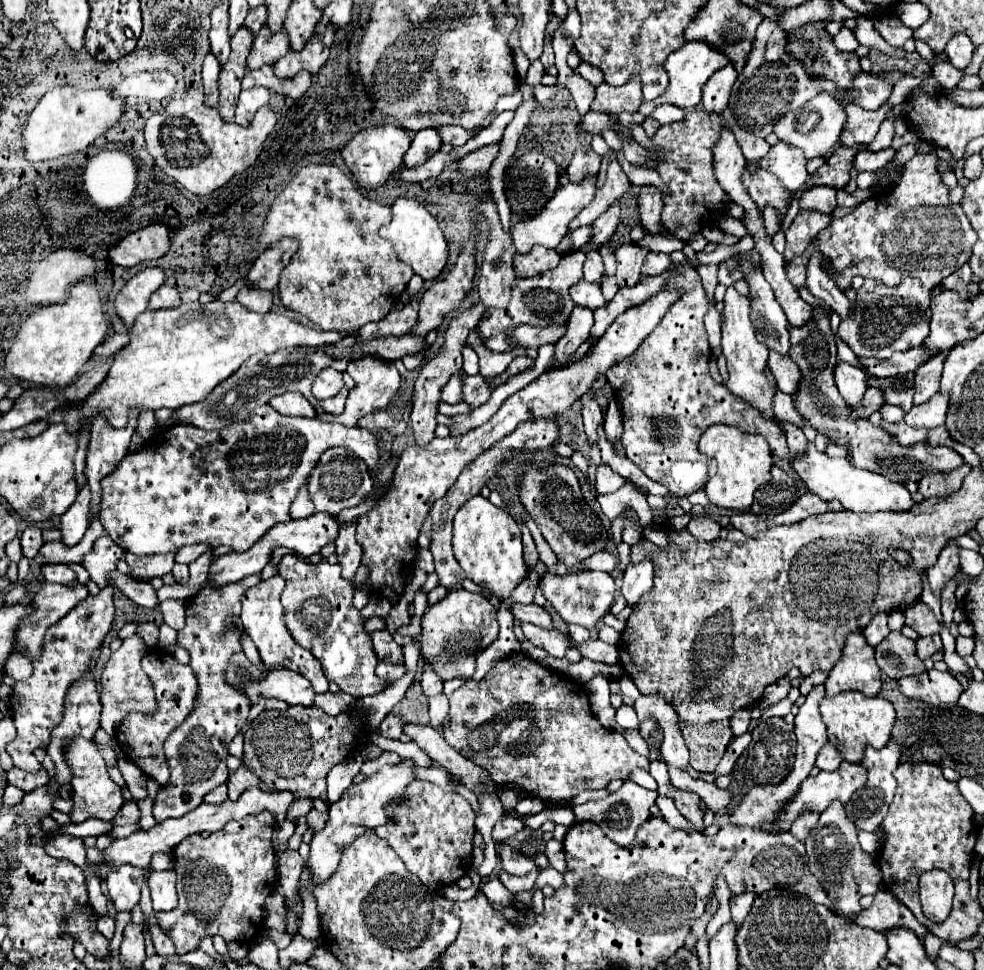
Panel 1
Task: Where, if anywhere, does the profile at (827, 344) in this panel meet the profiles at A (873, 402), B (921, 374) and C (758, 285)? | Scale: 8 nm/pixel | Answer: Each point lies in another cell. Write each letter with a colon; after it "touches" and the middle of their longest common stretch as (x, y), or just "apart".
A: touches (851, 418)
B: apart
C: touches (789, 339)

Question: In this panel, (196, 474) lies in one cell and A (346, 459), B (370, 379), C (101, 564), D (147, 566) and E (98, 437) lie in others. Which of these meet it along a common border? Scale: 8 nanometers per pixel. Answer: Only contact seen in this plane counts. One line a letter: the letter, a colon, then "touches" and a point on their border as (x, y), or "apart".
A: touches (345, 449)
B: touches (336, 422)
C: touches (114, 540)
D: touches (149, 554)
E: touches (104, 477)

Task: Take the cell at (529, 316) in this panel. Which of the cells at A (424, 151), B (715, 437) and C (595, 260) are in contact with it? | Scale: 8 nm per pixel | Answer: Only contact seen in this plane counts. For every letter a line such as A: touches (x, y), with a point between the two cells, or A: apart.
A: apart
B: apart
C: touches (583, 266)

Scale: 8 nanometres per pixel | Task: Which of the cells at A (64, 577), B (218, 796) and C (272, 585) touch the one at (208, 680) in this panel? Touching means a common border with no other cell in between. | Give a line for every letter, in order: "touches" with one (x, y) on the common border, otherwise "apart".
A: apart
B: touches (211, 790)
C: touches (241, 606)

